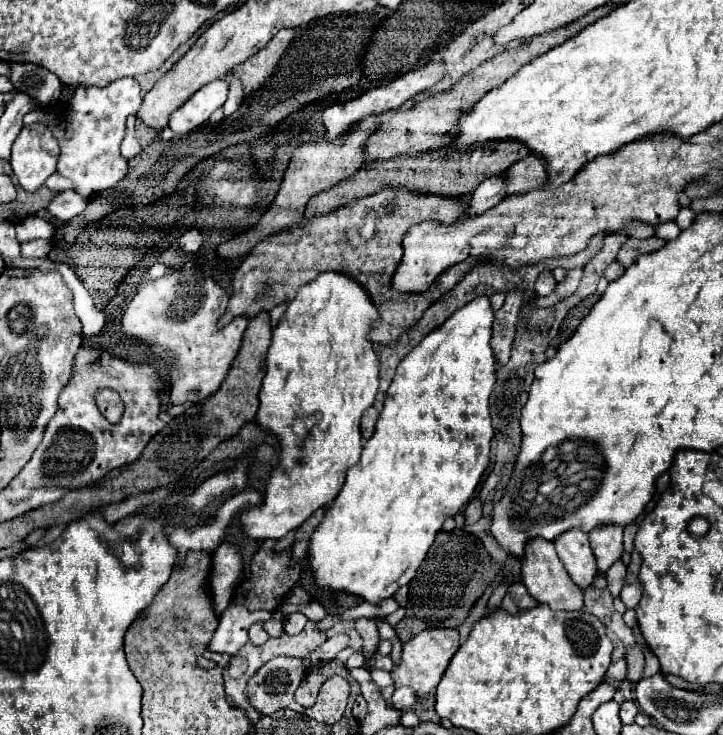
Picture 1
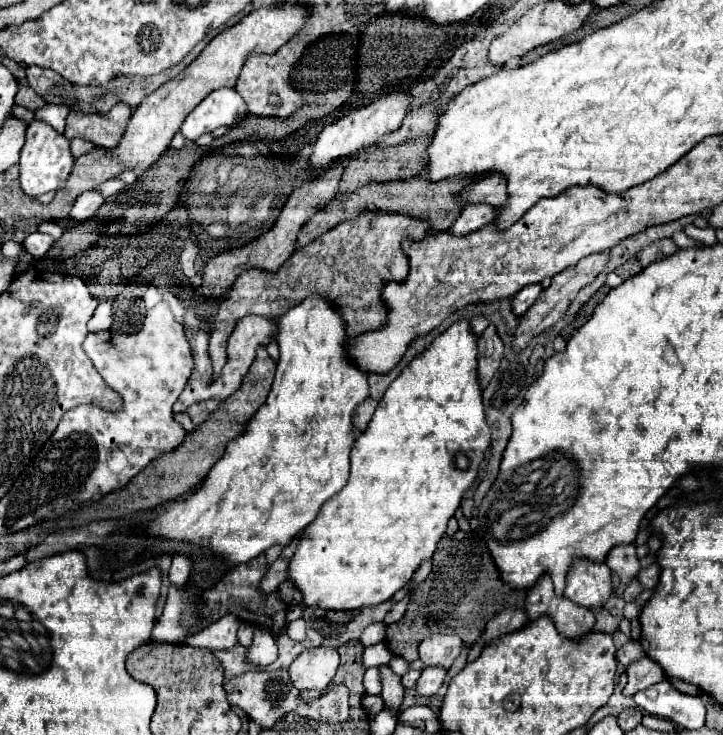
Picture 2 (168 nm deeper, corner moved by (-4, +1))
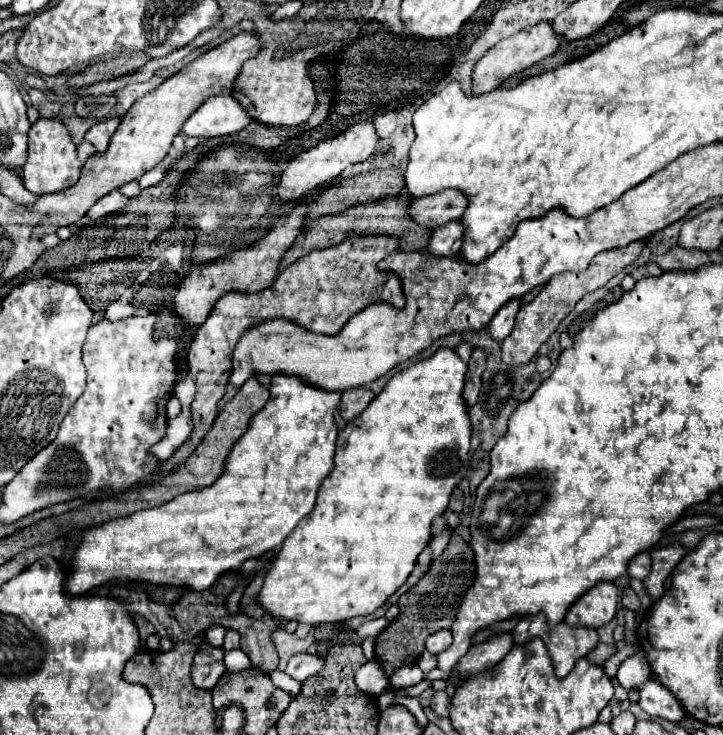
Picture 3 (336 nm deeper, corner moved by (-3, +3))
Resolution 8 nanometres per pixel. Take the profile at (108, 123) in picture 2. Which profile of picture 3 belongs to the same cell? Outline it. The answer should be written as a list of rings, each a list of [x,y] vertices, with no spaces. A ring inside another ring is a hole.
[[[117,117],[99,121],[99,123],[95,123],[95,125],[87,131],[85,139],[89,139],[89,141],[97,147],[99,153],[103,153],[103,151],[107,149],[107,145],[109,145],[109,139],[111,139],[111,135],[115,133],[117,125],[119,125],[119,119],[117,119]]]

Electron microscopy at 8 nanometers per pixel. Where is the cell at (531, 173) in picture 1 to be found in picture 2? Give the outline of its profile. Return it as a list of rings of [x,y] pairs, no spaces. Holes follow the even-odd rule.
[[[494,173],[490,177],[484,177],[476,181],[472,187],[460,193],[460,199],[464,203],[490,203],[494,207],[502,207],[508,201],[508,185],[506,177]]]

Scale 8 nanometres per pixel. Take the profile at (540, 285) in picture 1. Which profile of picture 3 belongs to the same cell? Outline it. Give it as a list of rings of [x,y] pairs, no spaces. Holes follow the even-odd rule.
[[[517,299],[505,303],[505,305],[501,307],[501,311],[497,311],[497,315],[495,315],[495,317],[491,319],[491,323],[487,325],[489,335],[491,335],[497,343],[501,343],[501,341],[513,331],[513,327],[515,327],[515,315],[517,315],[519,307],[521,307],[521,301],[517,301]]]

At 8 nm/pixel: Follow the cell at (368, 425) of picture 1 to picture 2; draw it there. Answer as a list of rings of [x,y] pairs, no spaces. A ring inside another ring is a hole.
[[[366,399],[366,401],[356,409],[356,413],[354,413],[354,425],[356,425],[356,429],[364,431],[364,429],[368,427],[368,423],[370,423],[374,411],[376,411],[376,405],[378,405],[378,401]]]

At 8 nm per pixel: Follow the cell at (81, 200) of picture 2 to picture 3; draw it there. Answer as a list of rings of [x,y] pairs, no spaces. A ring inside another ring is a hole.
[[[111,191],[109,195],[105,195],[103,199],[99,199],[87,213],[87,217],[91,221],[103,219],[107,215],[117,215],[117,213],[125,213],[129,203],[129,197],[125,197],[121,191]]]

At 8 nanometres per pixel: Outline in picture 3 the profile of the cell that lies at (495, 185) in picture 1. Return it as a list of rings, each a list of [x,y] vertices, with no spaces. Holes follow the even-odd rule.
[[[459,221],[445,223],[431,233],[429,245],[423,249],[427,255],[435,257],[451,257],[461,249],[463,243],[463,225]]]

